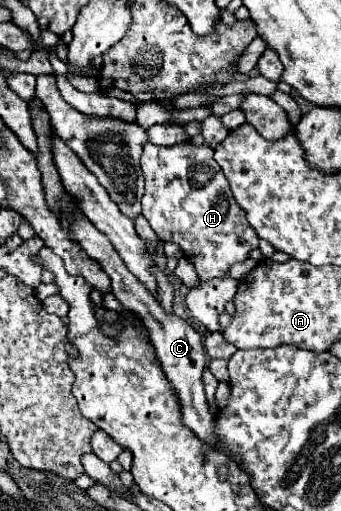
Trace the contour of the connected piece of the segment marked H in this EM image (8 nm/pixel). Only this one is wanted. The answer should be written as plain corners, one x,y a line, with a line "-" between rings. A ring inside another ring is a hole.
147,142
143,146
141,170
145,176
145,194
141,200
143,216
149,220
151,228
155,230
161,242
173,242
181,246
185,258
195,266
195,272
203,282
217,276
229,276
229,268
233,264
245,262
249,258
249,252
257,248
259,236
255,234
255,230
251,230
247,214
239,210
239,204
231,194
229,182
213,158
213,148
205,144
195,146
191,142
175,146
155,146

